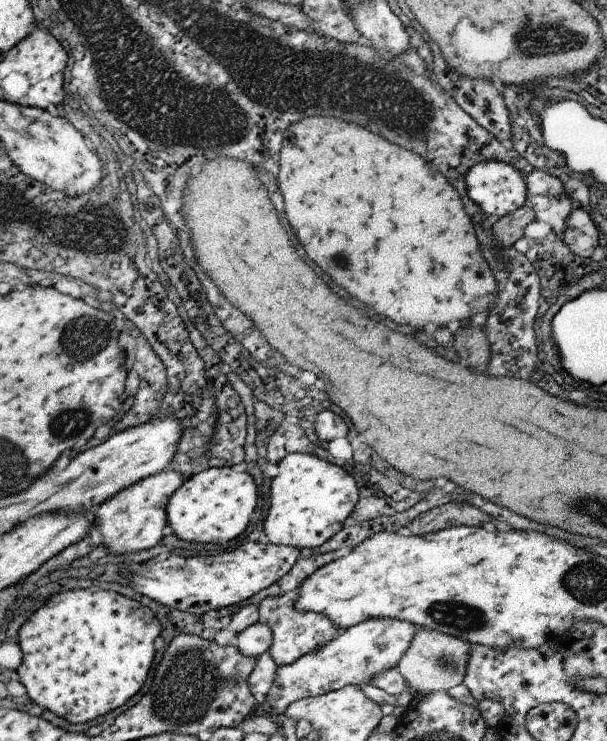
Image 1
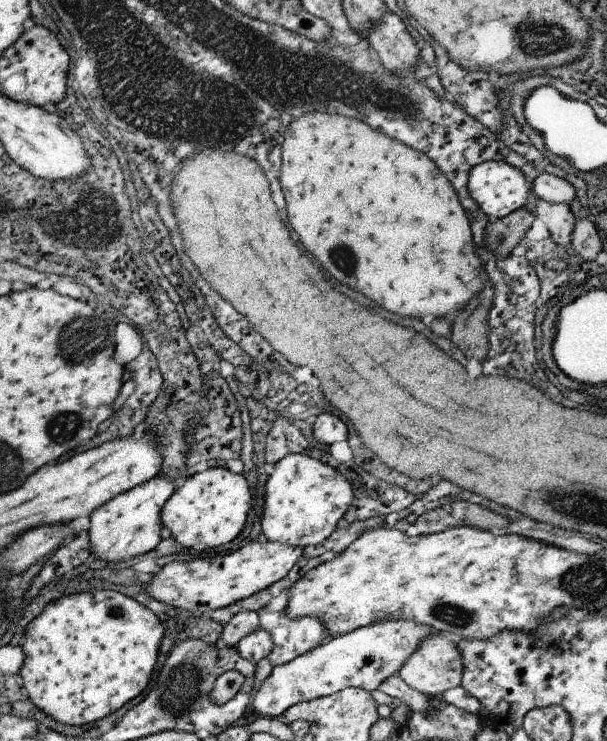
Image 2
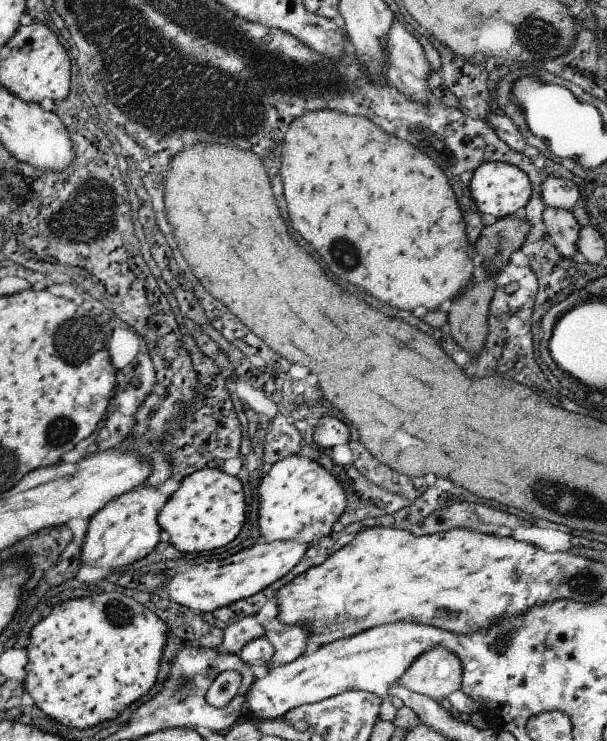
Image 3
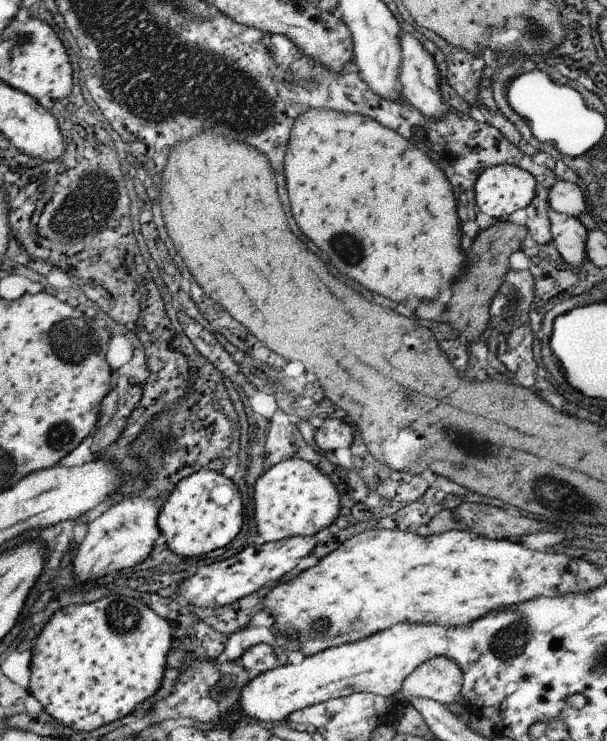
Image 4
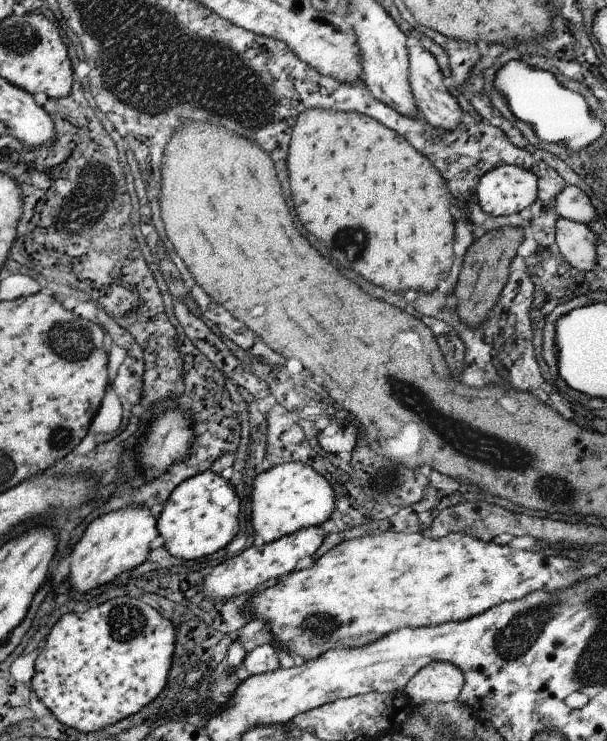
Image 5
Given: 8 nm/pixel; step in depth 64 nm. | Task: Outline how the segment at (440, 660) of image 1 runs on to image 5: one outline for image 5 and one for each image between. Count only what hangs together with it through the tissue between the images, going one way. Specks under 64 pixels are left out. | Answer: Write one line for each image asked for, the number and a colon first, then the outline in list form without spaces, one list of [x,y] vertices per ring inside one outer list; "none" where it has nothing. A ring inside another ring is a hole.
2: [[[433,634],[431,638],[421,642],[417,652],[405,662],[405,666],[401,668],[401,672],[397,676],[407,686],[411,686],[413,690],[417,690],[429,698],[429,696],[439,696],[441,692],[445,692],[449,688],[459,686],[459,680],[463,680],[461,664],[463,664],[463,658],[457,648],[457,638],[451,638],[449,634]]]
3: [[[433,648],[409,666],[399,684],[415,694],[441,702],[445,696],[459,690],[459,682],[463,682],[459,680],[461,670],[461,660],[453,652],[447,648]]]
4: [[[431,658],[429,662],[423,662],[409,674],[403,682],[401,694],[405,698],[425,698],[435,700],[443,706],[453,704],[459,696],[461,684],[461,668],[457,662],[449,658]]]
5: [[[431,662],[417,670],[417,676],[403,686],[401,696],[409,698],[415,706],[423,702],[449,704],[457,698],[463,686],[463,672],[449,662]]]

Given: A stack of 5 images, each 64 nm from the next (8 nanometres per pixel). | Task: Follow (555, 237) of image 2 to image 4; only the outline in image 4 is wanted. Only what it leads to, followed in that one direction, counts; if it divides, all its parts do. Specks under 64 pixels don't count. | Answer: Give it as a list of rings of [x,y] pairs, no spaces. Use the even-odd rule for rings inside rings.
[[[549,212],[549,222],[551,222],[551,236],[553,244],[559,252],[559,256],[571,264],[571,266],[581,266],[587,260],[587,230],[581,226],[577,218]]]

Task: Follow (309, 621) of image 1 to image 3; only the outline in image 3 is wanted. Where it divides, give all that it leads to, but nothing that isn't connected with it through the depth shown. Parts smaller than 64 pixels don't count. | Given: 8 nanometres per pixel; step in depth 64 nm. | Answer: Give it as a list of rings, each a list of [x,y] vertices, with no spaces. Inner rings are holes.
[[[273,618],[265,626],[265,638],[273,644],[275,654],[271,660],[271,666],[283,666],[291,664],[299,656],[303,656],[303,650],[309,640],[309,632],[299,626],[285,626],[279,622],[279,618]]]

